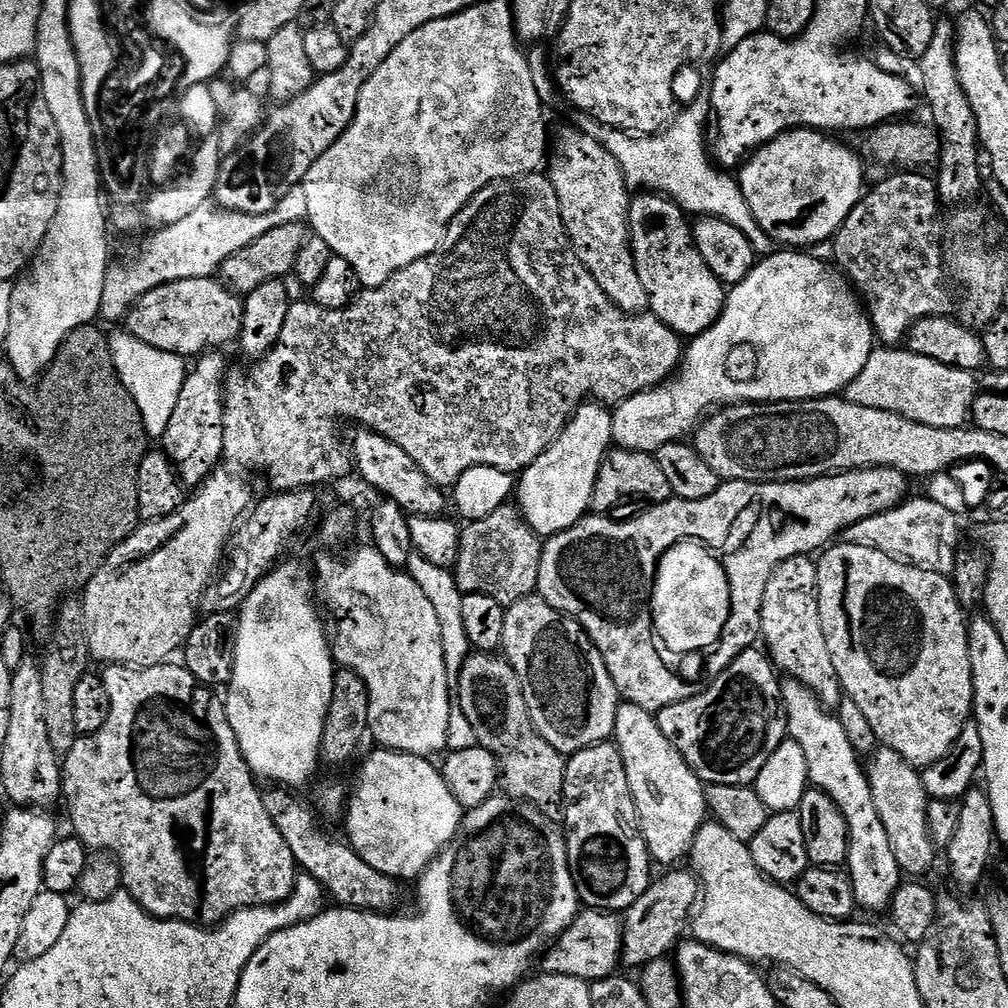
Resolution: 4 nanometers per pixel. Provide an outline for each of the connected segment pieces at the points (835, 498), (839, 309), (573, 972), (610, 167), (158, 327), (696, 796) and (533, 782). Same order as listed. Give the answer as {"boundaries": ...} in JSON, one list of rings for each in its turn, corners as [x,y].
{"boundaries":[[[[856,468],[852,472],[837,472],[813,480],[789,480],[787,484],[749,484],[747,480],[729,480],[721,483],[714,494],[706,498],[673,498],[661,504],[652,504],[633,520],[616,521],[611,520],[613,517],[608,514],[589,514],[573,528],[567,528],[544,544],[539,584],[556,584],[556,580],[564,580],[564,584],[572,584],[572,592],[576,592],[580,600],[588,600],[592,608],[604,608],[608,616],[628,616],[640,600],[650,600],[657,563],[668,549],[684,540],[702,544],[720,561],[724,573],[728,575],[732,611],[728,613],[724,627],[722,647],[728,652],[723,663],[730,665],[745,650],[745,642],[748,641],[740,640],[748,640],[761,631],[763,594],[773,569],[796,556],[819,553],[825,545],[835,541],[845,528],[896,507],[909,495],[908,484],[909,477],[897,468]]],[[[776,250],[765,255],[753,268],[750,274],[741,284],[735,285],[727,293],[724,301],[724,311],[720,313],[717,320],[712,323],[700,336],[687,345],[683,353],[678,374],[671,377],[670,382],[663,386],[648,389],[647,392],[640,392],[637,396],[631,396],[629,400],[624,400],[615,405],[612,412],[612,439],[619,447],[628,448],[632,452],[657,453],[667,444],[675,444],[691,437],[696,429],[700,427],[702,421],[713,410],[721,406],[731,406],[733,404],[794,404],[801,400],[823,400],[825,396],[834,396],[843,393],[858,374],[862,374],[862,366],[872,356],[874,351],[874,333],[872,331],[872,321],[868,319],[868,313],[862,307],[862,301],[854,291],[851,283],[835,267],[823,264],[820,260],[808,256],[804,250]]],[[[584,910],[577,914],[571,926],[553,940],[550,947],[543,953],[543,971],[550,976],[569,976],[579,980],[595,982],[606,980],[622,960],[622,924],[612,914],[600,910]]],[[[564,128],[559,132],[553,158],[548,177],[558,196],[563,224],[576,257],[617,308],[645,311],[650,304],[648,291],[638,277],[628,233],[632,194],[620,163],[595,135],[590,136],[576,128]]],[[[198,277],[193,280],[170,282],[146,293],[127,311],[126,331],[146,346],[183,358],[199,358],[213,350],[223,349],[223,344],[235,341],[240,335],[244,306],[241,297],[224,287],[216,278]]],[[[621,703],[616,715],[614,743],[626,767],[627,781],[630,782],[638,824],[647,842],[649,857],[655,863],[668,864],[664,866],[675,865],[672,863],[689,853],[697,830],[706,822],[705,785],[665,736],[657,717],[637,704]]],[[[476,652],[461,666],[458,701],[476,731],[476,742],[498,761],[502,788],[512,799],[537,806],[564,803],[565,753],[554,750],[528,716],[521,682],[507,657]]]]}

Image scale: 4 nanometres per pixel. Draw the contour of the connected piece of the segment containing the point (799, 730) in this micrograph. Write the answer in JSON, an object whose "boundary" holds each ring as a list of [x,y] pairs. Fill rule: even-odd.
{"boundary":[[[790,678],[781,685],[781,705],[785,717],[787,735],[802,747],[806,754],[807,772],[809,783],[819,791],[827,793],[835,802],[839,812],[846,818],[848,828],[848,858],[846,870],[851,878],[857,905],[863,909],[880,910],[891,905],[894,893],[902,882],[902,873],[894,858],[893,848],[890,846],[889,836],[881,819],[878,818],[877,808],[873,804],[872,791],[869,788],[867,773],[860,766],[859,753],[850,746],[849,736],[842,728],[839,717],[831,714],[819,701],[819,697],[803,683]]]}

